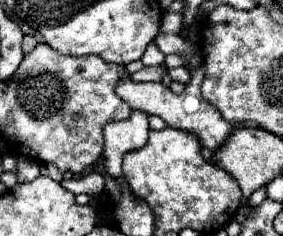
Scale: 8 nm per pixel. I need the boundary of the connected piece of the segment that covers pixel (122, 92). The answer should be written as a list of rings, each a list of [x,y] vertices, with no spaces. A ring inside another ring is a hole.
[[[198,67],[198,71],[192,73],[192,81],[186,85],[186,89],[178,95],[178,93],[172,93],[162,81],[154,81],[154,83],[132,83],[130,79],[126,79],[126,83],[118,83],[116,87],[116,93],[132,107],[132,109],[138,109],[138,111],[144,111],[148,115],[158,115],[162,117],[170,127],[174,129],[184,129],[184,131],[190,131],[194,133],[200,143],[210,149],[210,151],[218,151],[226,141],[228,137],[232,135],[234,127],[232,123],[228,123],[222,113],[210,105],[202,93],[200,93],[200,83],[204,79],[204,69]]]

